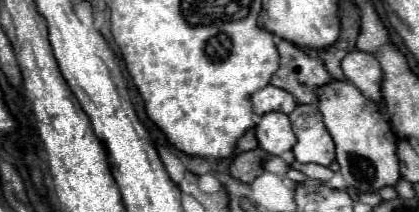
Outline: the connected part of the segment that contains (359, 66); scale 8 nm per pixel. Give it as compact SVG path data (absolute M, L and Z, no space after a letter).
M353 50L343 58L341 66L343 66L347 80L353 82L363 94L367 94L367 98L371 98L373 102L381 106L383 72L381 72L379 60L369 52Z

